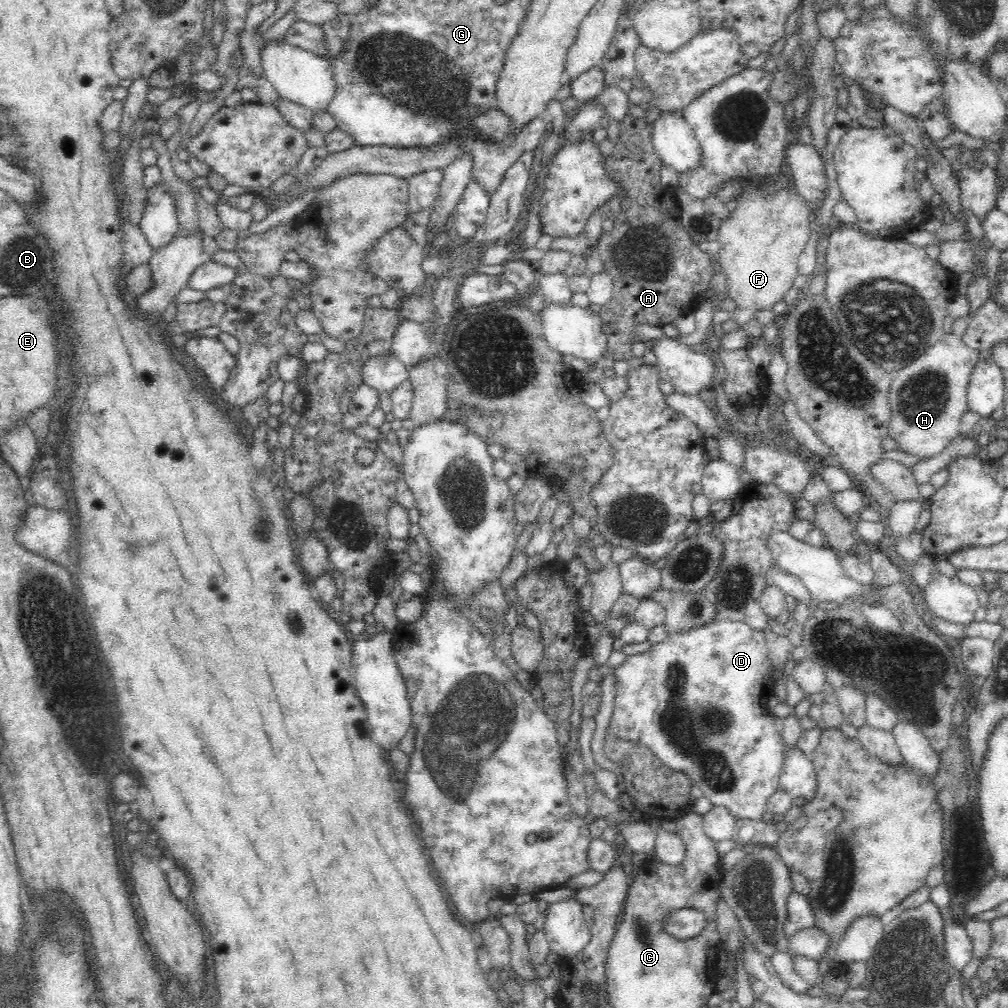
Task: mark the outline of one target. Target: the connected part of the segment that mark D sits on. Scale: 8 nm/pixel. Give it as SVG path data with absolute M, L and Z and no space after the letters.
M716 614L710 622L694 627L688 631L668 633L668 636L658 644L639 654L627 656L621 664L613 668L606 667L605 673L614 676L614 705L612 716L606 728L606 737L614 737L624 741L640 743L648 747L652 754L660 759L662 764L670 767L674 772L687 775L693 785L697 786L705 798L714 805L724 806L735 819L748 819L760 822L767 812L769 796L779 788L779 778L782 763L784 762L785 740L782 736L784 719L776 716L767 706L768 698L774 694L774 677L772 677L773 662L762 631L754 630L745 622L730 620Z

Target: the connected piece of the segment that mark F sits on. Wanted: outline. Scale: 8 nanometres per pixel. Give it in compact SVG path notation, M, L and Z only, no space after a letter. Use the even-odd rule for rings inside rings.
M789 178L779 180L774 188L767 185L758 190L746 189L741 194L738 206L729 211L728 216L721 221L721 227L717 236L720 244L719 259L721 270L726 272L729 297L734 300L738 309L729 313L730 320L740 327L746 325L755 318L755 313L760 310L771 310L776 303L782 301L782 297L793 287L793 281L798 276L798 257L808 242L812 230L813 213L807 201L794 189Z

